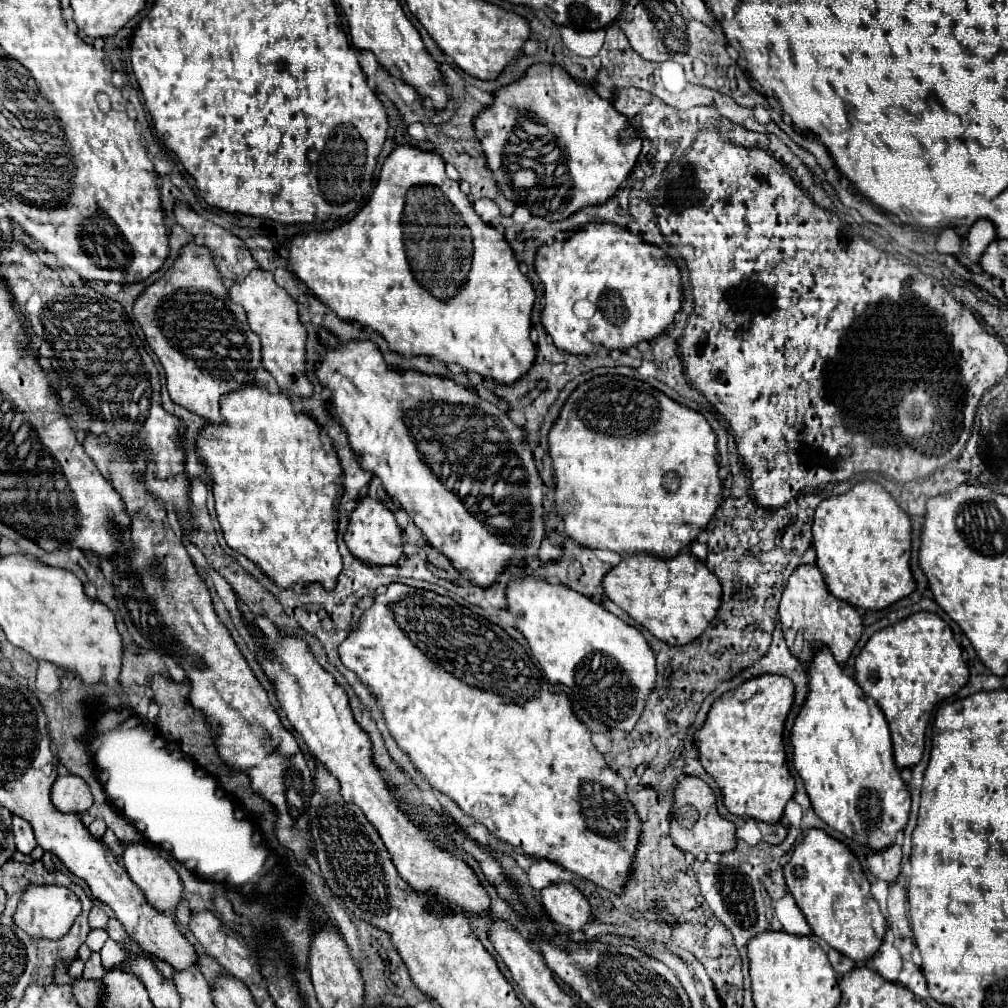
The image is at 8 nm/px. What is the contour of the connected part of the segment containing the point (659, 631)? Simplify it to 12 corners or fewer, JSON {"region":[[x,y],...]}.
{"region":[[632,554],[604,592],[670,646],[694,642],[722,602],[692,554]]}

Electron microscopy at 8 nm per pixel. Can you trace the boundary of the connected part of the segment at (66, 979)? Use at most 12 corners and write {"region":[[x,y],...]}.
{"region":[[59,962],[54,971],[56,984],[71,984],[76,978],[68,974],[68,966]]}

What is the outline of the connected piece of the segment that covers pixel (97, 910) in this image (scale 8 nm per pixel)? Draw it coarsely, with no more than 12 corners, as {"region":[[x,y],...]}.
{"region":[[94,906],[88,920],[92,928],[106,928],[110,918]]}

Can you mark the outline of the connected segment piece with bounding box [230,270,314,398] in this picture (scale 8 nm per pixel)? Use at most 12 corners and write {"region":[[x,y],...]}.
{"region":[[266,270],[230,288],[280,390],[314,396],[298,304]]}

